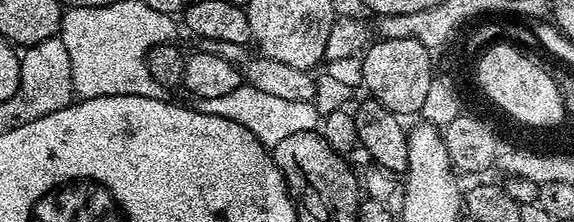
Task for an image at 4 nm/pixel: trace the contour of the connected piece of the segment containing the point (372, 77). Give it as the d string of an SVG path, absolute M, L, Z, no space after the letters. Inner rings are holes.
M384 37L380 41L373 40L362 53L363 88L368 88L376 98L394 114L419 114L422 102L434 76L432 70L433 54L418 39L390 39Z

